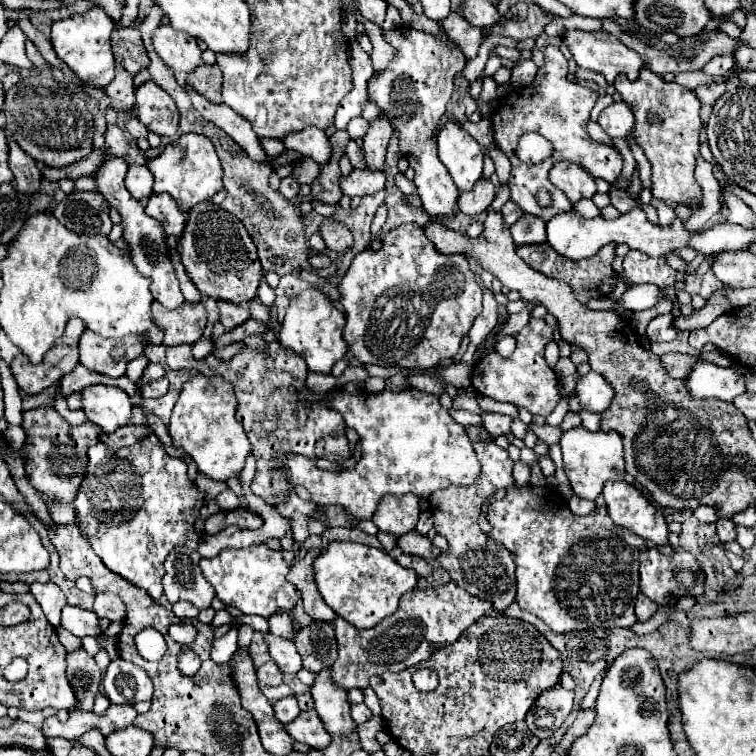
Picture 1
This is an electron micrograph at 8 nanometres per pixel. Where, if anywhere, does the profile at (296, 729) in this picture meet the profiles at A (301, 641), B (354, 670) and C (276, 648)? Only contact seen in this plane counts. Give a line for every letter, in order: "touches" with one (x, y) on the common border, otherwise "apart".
A: apart
B: apart
C: apart

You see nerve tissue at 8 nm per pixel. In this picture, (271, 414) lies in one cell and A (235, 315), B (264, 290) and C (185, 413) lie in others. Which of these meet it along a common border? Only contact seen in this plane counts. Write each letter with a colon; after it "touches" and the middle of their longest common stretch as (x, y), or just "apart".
A: touches (248, 309)
B: touches (262, 302)
C: touches (236, 404)

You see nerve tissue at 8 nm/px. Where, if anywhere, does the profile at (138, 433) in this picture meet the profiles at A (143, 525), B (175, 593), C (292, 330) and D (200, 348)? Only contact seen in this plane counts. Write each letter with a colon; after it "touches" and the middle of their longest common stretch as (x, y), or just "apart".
A: touches (124, 446)
B: apart
C: apart
D: apart

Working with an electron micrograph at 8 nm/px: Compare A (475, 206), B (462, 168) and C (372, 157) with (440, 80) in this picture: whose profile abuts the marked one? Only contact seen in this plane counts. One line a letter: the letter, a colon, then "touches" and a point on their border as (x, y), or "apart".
A: touches (456, 200)
B: touches (444, 164)
C: touches (388, 120)

